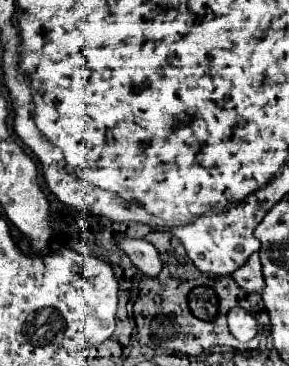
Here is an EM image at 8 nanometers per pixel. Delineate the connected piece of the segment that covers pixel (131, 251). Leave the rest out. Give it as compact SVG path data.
M121 239L117 241L117 247L127 253L127 257L133 261L133 265L143 271L149 277L155 277L161 271L161 259L157 249L143 241L143 239Z

